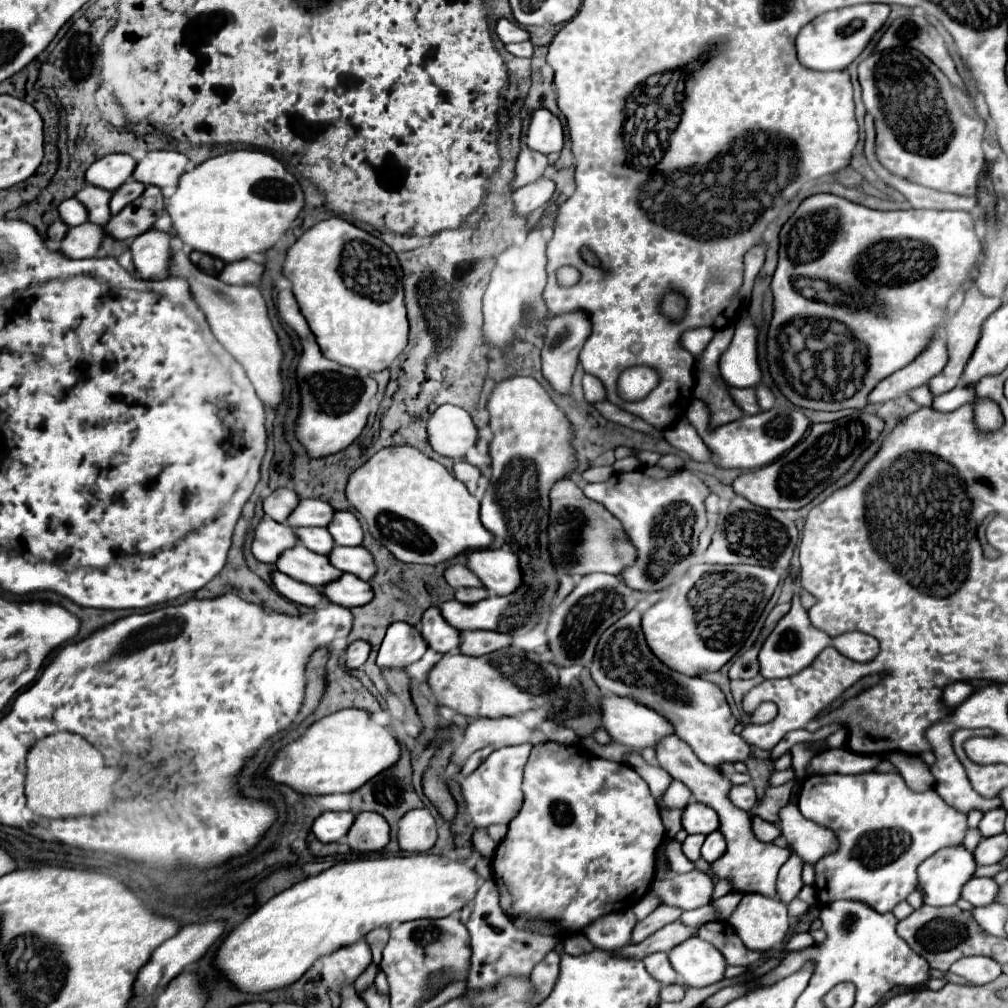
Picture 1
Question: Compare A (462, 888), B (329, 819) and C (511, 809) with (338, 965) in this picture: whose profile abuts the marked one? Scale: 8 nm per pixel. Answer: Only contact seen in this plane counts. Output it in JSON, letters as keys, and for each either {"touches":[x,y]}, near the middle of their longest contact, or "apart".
{"A":{"touches":[339,948]},"B":"apart","C":"apart"}

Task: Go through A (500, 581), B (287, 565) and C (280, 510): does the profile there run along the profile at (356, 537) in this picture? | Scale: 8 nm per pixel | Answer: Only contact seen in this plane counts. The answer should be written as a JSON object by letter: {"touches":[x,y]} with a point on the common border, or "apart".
{"A":"apart","B":"apart","C":"apart"}

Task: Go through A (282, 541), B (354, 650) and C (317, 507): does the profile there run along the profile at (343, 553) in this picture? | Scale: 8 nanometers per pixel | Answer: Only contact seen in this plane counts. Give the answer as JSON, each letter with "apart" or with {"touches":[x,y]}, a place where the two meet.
{"A":"apart","B":"apart","C":"apart"}

